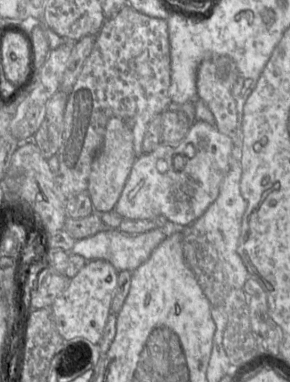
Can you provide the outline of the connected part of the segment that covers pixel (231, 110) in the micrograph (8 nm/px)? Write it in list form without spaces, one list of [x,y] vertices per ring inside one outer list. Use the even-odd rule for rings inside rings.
[[[223,55],[204,58],[196,72],[197,97],[213,114],[215,127],[225,135],[231,135],[237,126],[236,103],[232,96],[236,79],[234,61]]]

